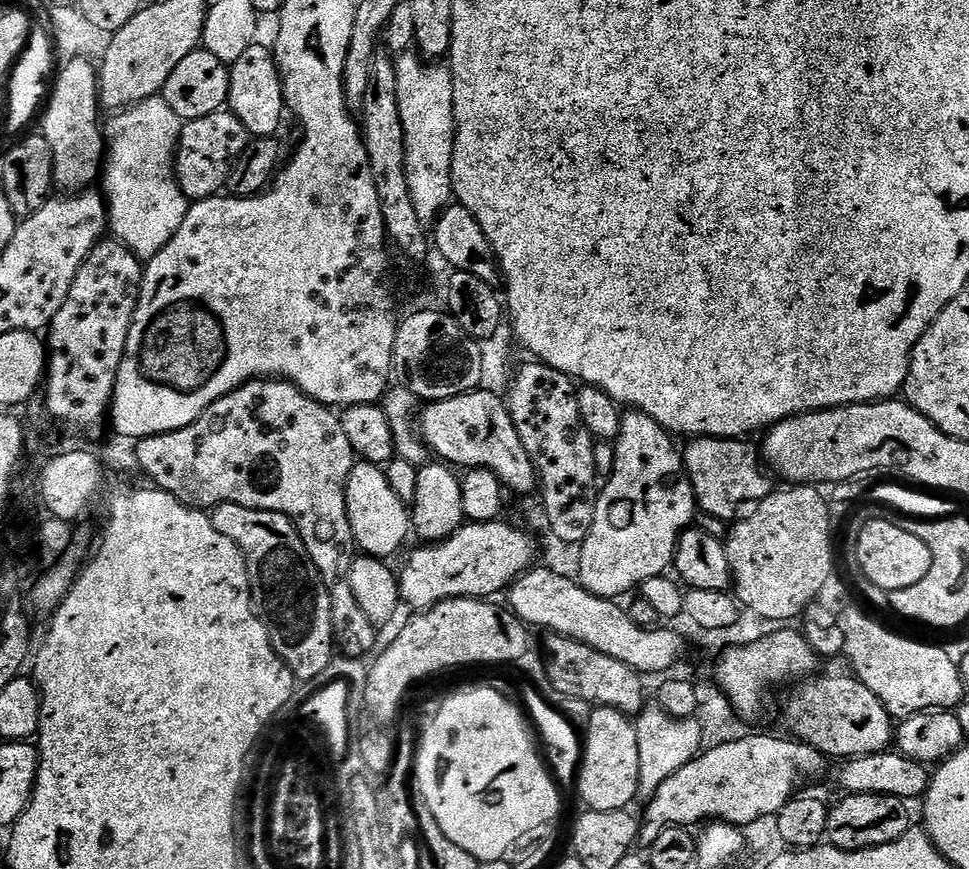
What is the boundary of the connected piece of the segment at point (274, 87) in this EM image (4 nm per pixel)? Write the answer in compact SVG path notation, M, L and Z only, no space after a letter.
M257 42L230 66L230 94L227 107L236 115L238 122L246 126L249 137L275 137L280 123L286 117L284 87L280 81L280 68L276 65L276 54L271 47Z

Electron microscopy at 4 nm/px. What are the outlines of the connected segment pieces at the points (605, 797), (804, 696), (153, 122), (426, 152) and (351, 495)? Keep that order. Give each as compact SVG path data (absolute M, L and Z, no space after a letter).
M599 705L591 709L584 733L578 792L590 810L626 810L642 781L638 778L638 740L635 723L616 708Z
M855 675L848 676L824 676L821 680L808 678L799 685L800 688L788 700L788 709L784 716L788 719L788 728L793 737L799 738L803 743L814 746L829 758L842 756L841 758L853 758L866 755L876 755L885 751L894 740L894 720L888 711L865 684L857 680Z
M163 95L125 107L113 116L112 125L106 128L106 163L102 168L102 195L108 206L110 232L147 262L178 234L190 207L174 175L182 121Z
M409 50L406 52L401 52L395 57L396 61L396 77L398 78L398 110L402 114L402 126L404 127L404 153L406 154L406 182L410 186L410 198L414 202L414 210L418 210L418 218L426 226L432 226L437 223L436 219L440 216L440 211L447 206L448 203L453 203L454 193L452 190L452 155L454 154L454 142L456 141L456 115L454 114L454 82L452 81L452 69L447 63L444 62L429 62L424 59L423 56L417 54L415 51Z
M357 462L352 467L352 473L346 486L346 514L350 518L350 530L355 547L365 556L392 558L396 551L410 540L410 508L390 490L390 482L386 482L386 474L379 464L365 464Z

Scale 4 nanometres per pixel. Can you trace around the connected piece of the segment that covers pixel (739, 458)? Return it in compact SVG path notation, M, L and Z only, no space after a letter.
M698 436L683 445L684 473L692 483L699 511L732 522L737 519L739 508L755 506L774 491L773 477L766 471L757 445L755 448L748 443L752 442L744 438L723 440L721 436Z

